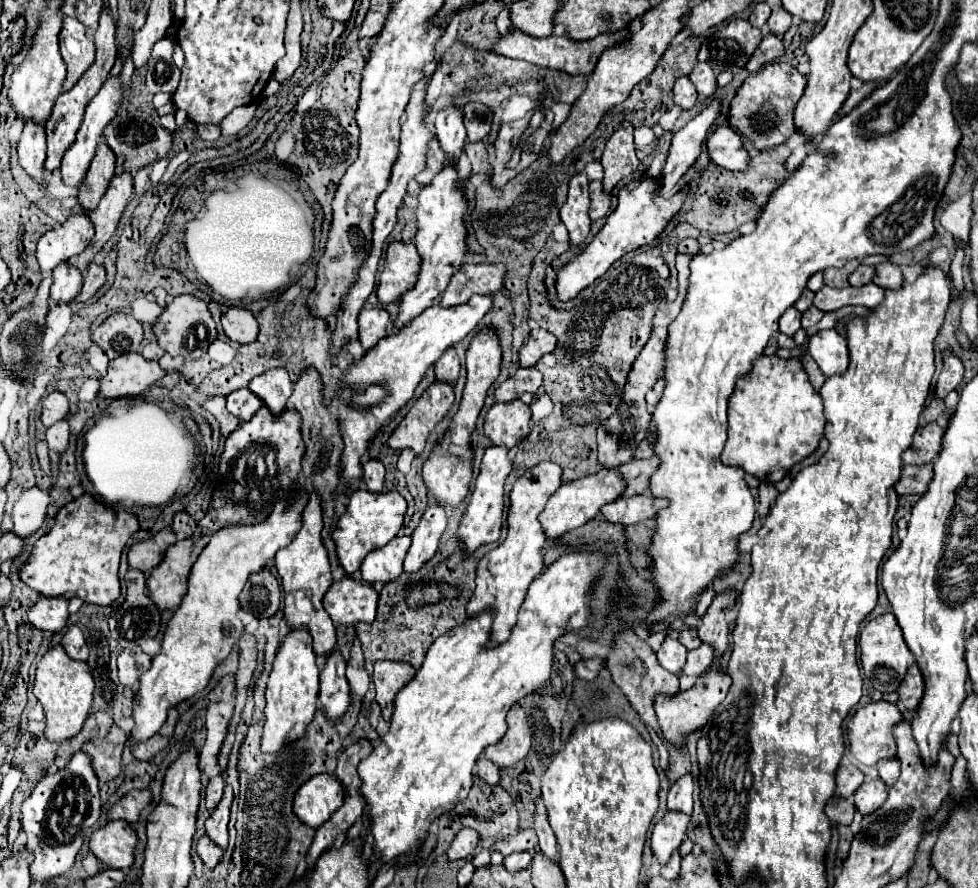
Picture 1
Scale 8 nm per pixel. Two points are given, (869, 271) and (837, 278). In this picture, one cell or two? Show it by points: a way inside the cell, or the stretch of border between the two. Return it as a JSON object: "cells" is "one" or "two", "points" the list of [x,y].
{"cells":"two","points":[[850,285],[850,282],[848,281],[849,276],[862,264]]}

